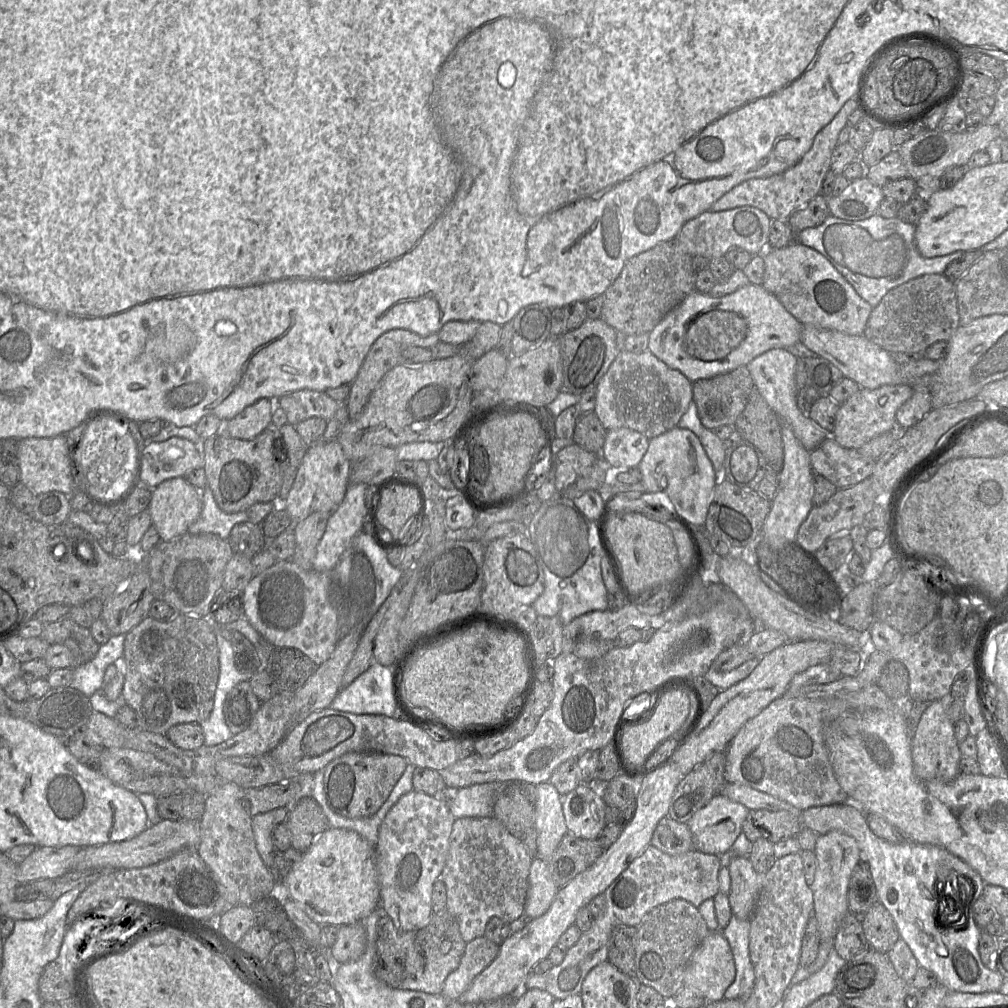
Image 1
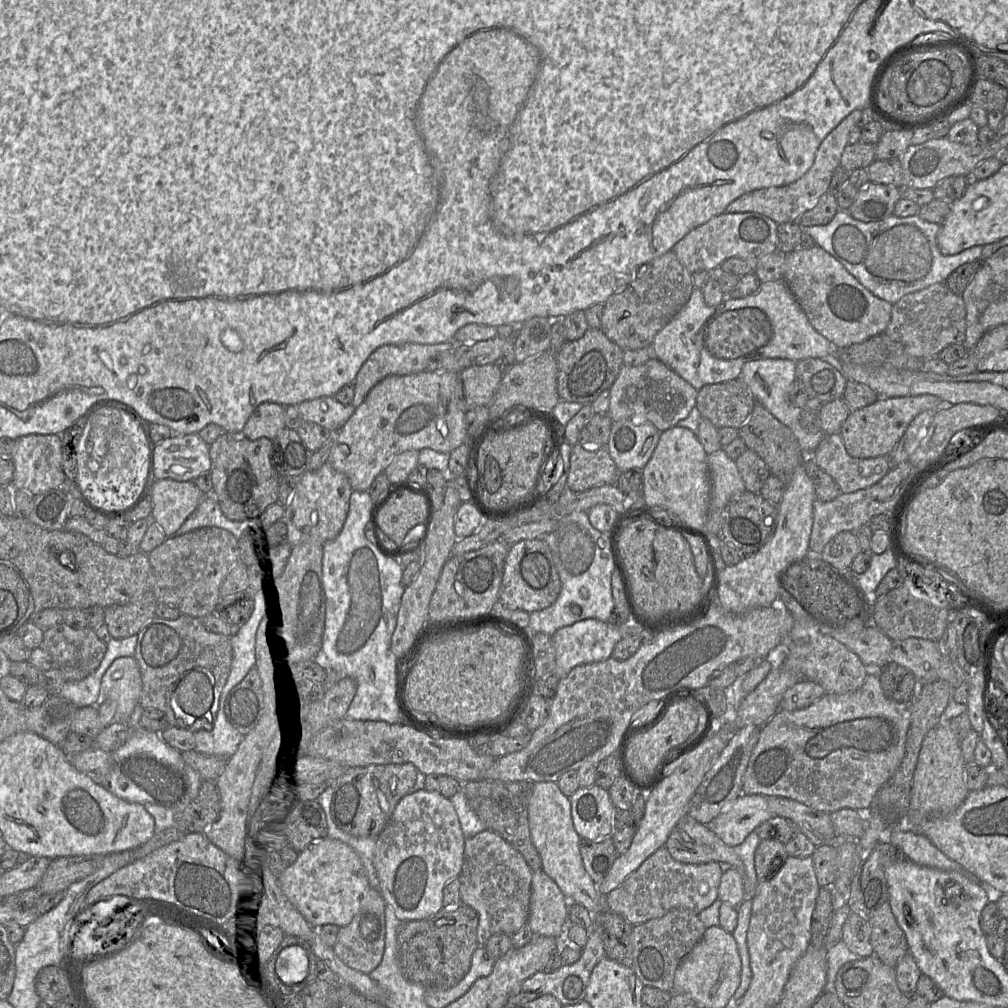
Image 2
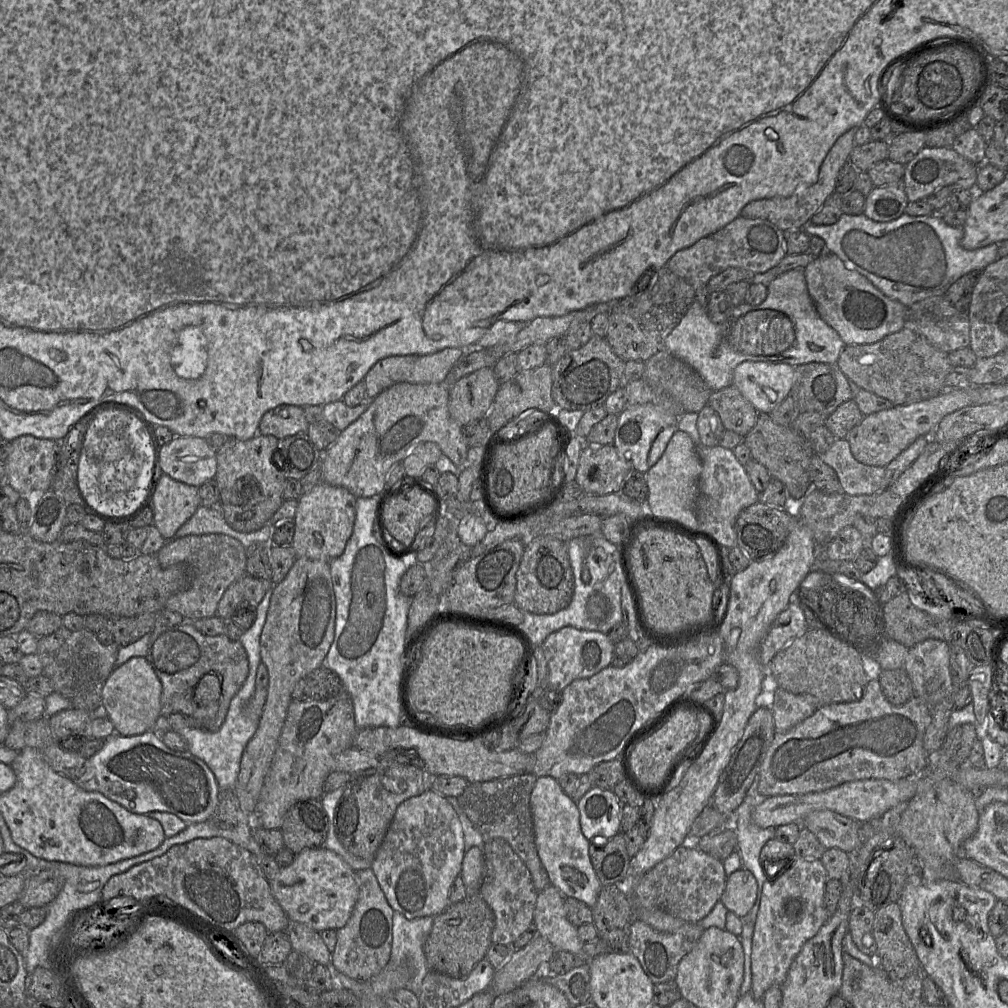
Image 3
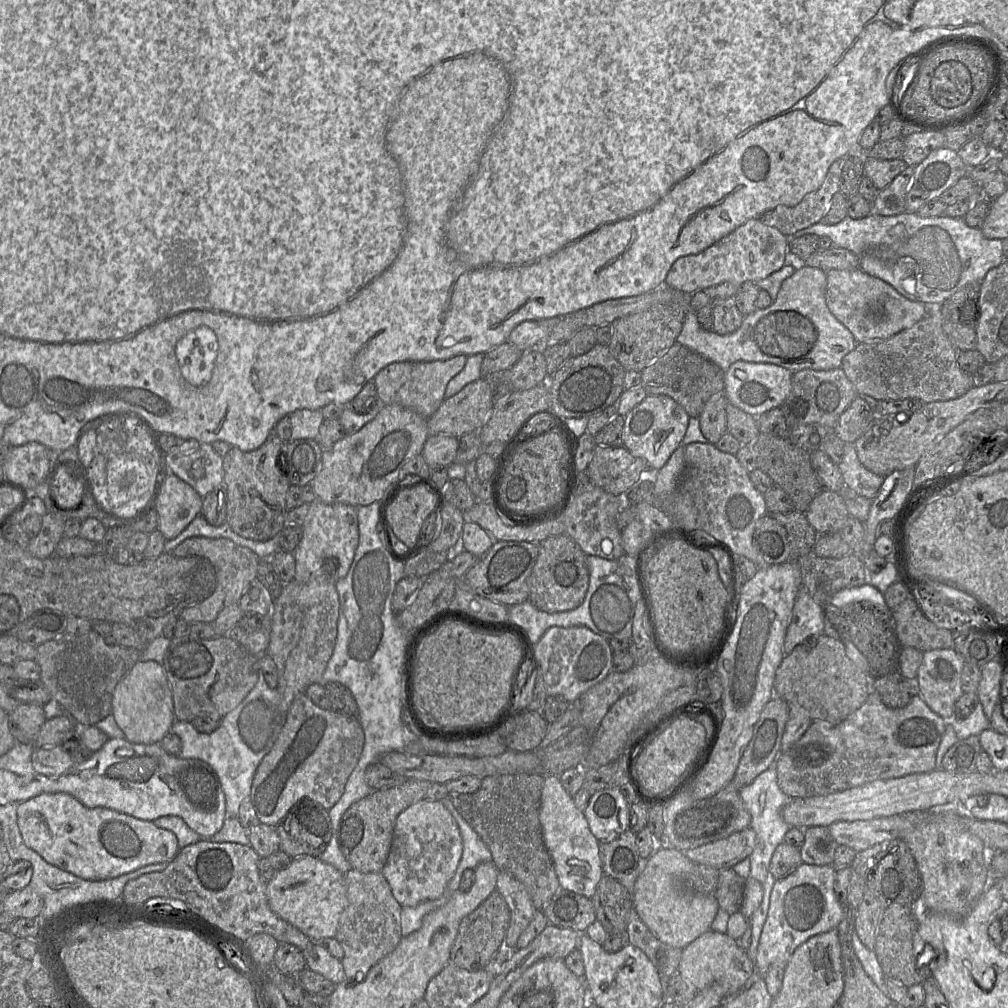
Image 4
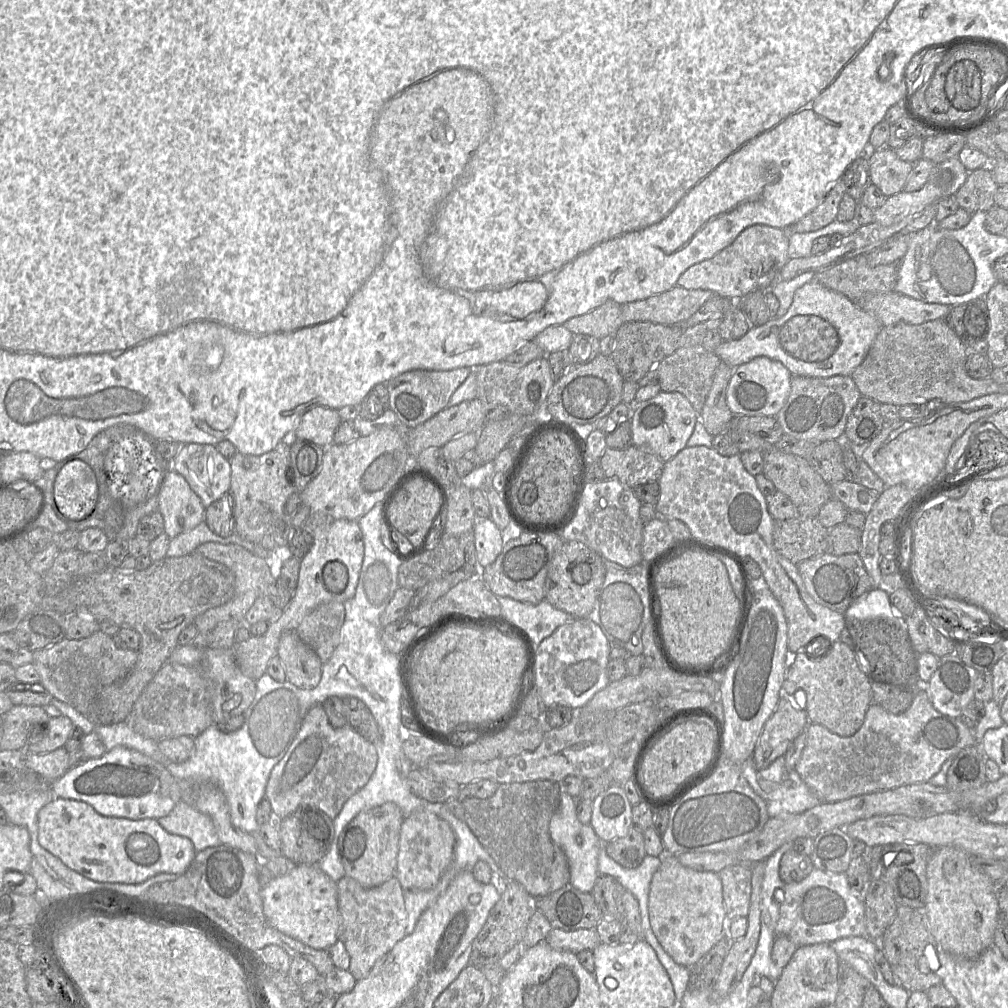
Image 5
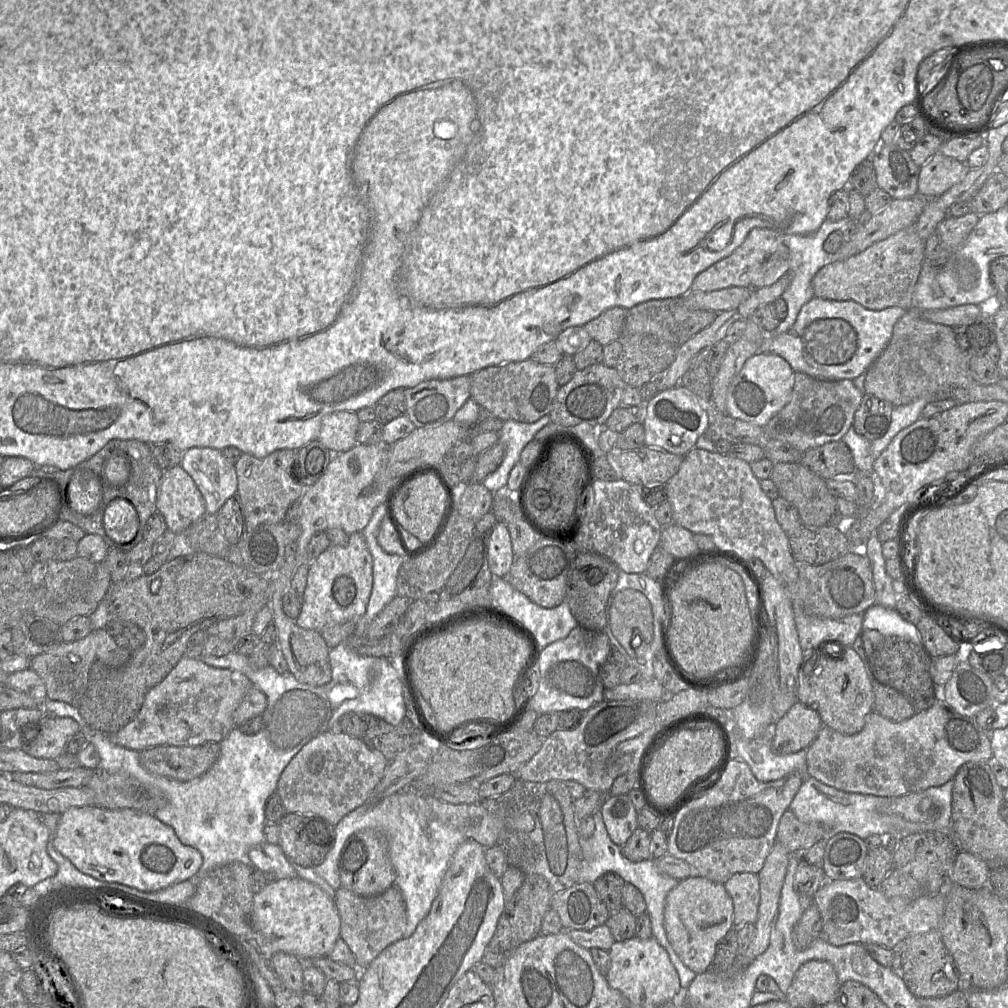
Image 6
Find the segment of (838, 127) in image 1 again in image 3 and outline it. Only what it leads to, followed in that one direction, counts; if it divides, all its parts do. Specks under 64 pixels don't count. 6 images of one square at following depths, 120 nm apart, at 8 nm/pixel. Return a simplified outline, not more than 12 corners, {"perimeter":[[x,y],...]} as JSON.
{"perimeter":[[858,127],[835,141],[815,183],[750,201],[740,216],[802,229],[835,192]]}

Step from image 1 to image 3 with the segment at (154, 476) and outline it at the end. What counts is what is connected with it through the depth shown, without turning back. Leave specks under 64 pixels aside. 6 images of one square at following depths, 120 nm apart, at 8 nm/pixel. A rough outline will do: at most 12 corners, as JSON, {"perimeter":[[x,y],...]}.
{"perimeter":[[175,436],[157,450],[162,472],[200,487],[215,479],[204,438]]}

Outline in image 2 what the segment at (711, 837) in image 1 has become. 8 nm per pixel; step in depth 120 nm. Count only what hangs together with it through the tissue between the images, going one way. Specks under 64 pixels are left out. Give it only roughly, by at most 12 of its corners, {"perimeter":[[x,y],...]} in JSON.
{"perimeter":[[741,794],[706,826],[735,847],[773,816]]}

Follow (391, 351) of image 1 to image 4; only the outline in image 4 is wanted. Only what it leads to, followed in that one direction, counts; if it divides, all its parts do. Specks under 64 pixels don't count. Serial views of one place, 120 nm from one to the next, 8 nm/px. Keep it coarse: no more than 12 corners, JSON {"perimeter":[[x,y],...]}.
{"perimeter":[[468,356],[394,362],[373,381],[385,405],[430,418]]}

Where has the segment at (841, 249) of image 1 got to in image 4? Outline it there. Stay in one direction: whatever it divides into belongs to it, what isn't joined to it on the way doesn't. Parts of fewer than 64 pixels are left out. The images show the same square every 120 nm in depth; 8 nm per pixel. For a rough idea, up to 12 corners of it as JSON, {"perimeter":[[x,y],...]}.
{"perimeter":[[875,213],[797,231],[938,308],[1004,261],[963,218]]}

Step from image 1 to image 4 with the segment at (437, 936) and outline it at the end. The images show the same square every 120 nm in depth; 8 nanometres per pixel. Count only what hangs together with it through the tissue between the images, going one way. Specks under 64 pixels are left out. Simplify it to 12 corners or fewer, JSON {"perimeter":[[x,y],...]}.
{"perimeter":[[494,891],[464,917],[450,962],[484,969],[504,942],[510,910]]}

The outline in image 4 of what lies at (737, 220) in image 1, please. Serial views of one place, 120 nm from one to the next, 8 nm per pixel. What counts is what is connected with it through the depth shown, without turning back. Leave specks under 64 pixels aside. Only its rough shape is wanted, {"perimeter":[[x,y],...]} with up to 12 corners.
{"perimeter":[[750,219],[679,257],[665,282],[693,294],[768,277],[789,237]]}

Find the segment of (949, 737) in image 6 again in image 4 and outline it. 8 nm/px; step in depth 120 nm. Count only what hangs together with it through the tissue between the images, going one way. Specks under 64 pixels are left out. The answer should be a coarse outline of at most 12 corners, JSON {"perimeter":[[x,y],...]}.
{"perimeter":[[875,690],[775,761],[792,798],[935,769],[947,721]]}

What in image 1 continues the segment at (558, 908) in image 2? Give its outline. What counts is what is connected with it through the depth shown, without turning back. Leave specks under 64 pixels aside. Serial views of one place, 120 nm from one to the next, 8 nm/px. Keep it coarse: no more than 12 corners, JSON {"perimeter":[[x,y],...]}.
{"perimeter":[[532,860],[524,914],[548,911],[559,888],[547,862]]}

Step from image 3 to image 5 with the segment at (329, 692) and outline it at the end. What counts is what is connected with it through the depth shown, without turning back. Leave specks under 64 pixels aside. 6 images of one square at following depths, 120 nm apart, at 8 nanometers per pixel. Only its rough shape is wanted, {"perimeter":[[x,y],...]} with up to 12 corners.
{"perimeter":[[331,696],[321,706],[335,728],[372,744],[376,719],[357,698]]}

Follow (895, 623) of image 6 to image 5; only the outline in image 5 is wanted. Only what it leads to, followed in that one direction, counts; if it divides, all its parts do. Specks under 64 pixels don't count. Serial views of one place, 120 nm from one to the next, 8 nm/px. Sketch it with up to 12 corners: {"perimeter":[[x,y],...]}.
{"perimeter":[[874,587],[846,610],[846,620],[885,617],[908,629],[890,602],[888,589]]}

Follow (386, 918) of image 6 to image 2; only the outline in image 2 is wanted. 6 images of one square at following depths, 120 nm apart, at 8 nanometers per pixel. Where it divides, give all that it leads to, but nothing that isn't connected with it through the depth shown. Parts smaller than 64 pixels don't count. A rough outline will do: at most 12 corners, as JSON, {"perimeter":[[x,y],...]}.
{"perimeter":[[386,903],[367,905],[339,928],[333,951],[364,974],[382,961]]}

